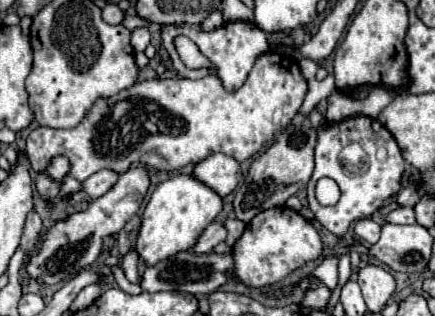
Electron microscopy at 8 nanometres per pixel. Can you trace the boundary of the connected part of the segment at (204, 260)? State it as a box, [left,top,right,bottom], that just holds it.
[139,252,233,294]

